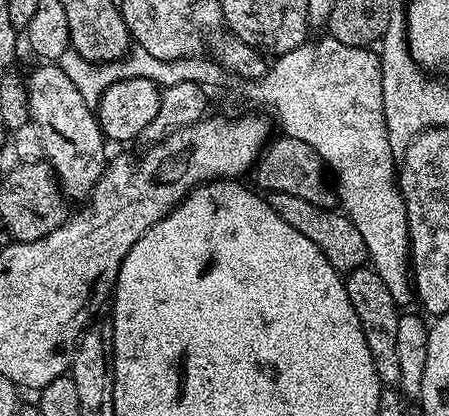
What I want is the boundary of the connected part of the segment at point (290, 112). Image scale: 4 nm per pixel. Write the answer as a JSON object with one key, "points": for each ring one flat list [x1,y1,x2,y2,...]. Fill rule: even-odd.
{"points":[[329,34,323,36,323,40,319,44,307,42,301,44,296,50,288,50,284,55,277,57,269,65,267,75,257,81,255,88,258,89,255,90,254,96,258,100,267,100,274,107,275,112,278,114,278,120,282,123,281,131,285,135,291,136,292,138,300,138,300,142,308,142,308,146,312,146,312,150,316,150,316,154,320,154,320,158,326,163,327,169,329,169,333,179,336,181,336,196,340,201,341,211,350,217,350,220,356,226,356,230,360,230,360,238,364,238,369,267,374,268,376,274,380,274,380,279,383,280,384,286,388,286,388,291,392,294,395,302,400,306,406,306,406,304,415,303,416,300,416,293,412,283,412,265,410,262,410,227,408,226,406,203,402,197,401,190,398,188,398,181,396,179,396,157,392,154,392,146,388,142,388,130,384,122,382,62,377,51,371,50,370,48,344,46,344,42,340,42,335,36]]}

